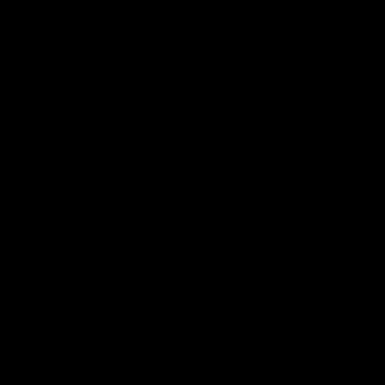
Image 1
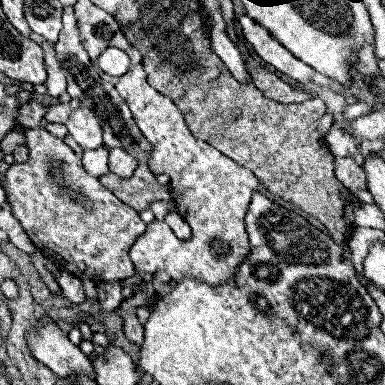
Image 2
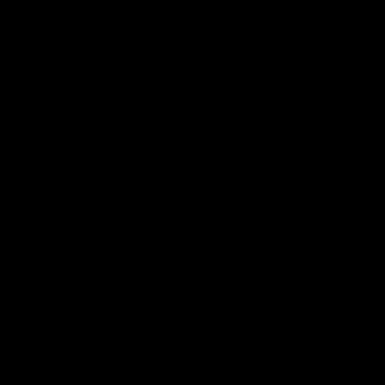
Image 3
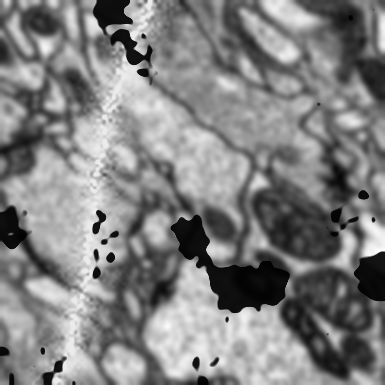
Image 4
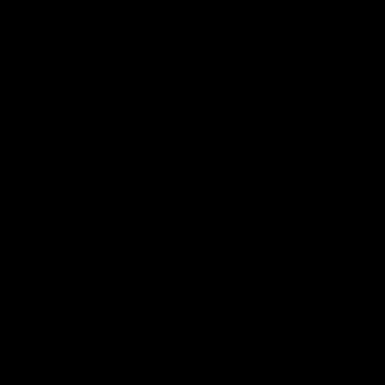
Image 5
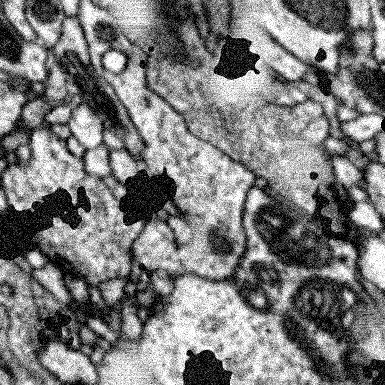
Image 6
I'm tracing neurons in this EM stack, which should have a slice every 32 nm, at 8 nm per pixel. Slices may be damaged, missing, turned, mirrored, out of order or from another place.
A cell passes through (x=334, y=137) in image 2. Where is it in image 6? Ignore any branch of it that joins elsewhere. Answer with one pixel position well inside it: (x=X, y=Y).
(x=335, y=147)

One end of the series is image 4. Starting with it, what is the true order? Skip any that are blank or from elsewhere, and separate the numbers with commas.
4, 6, 2

